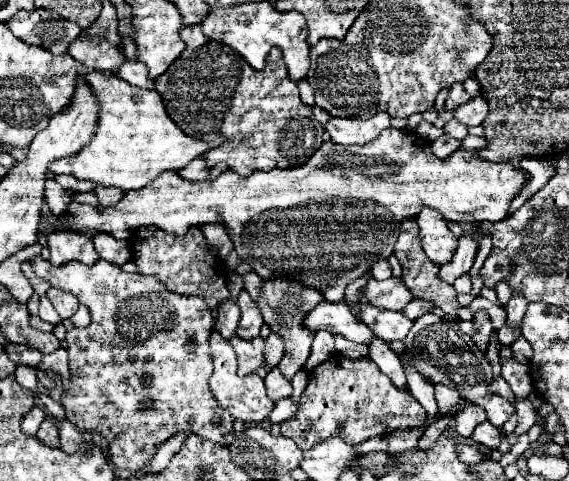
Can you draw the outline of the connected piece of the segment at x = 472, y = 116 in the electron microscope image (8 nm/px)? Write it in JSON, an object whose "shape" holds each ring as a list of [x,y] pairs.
{"shape":[[[483,96],[471,98],[467,104],[461,104],[453,110],[453,118],[465,126],[479,126],[487,116],[487,100]]]}

